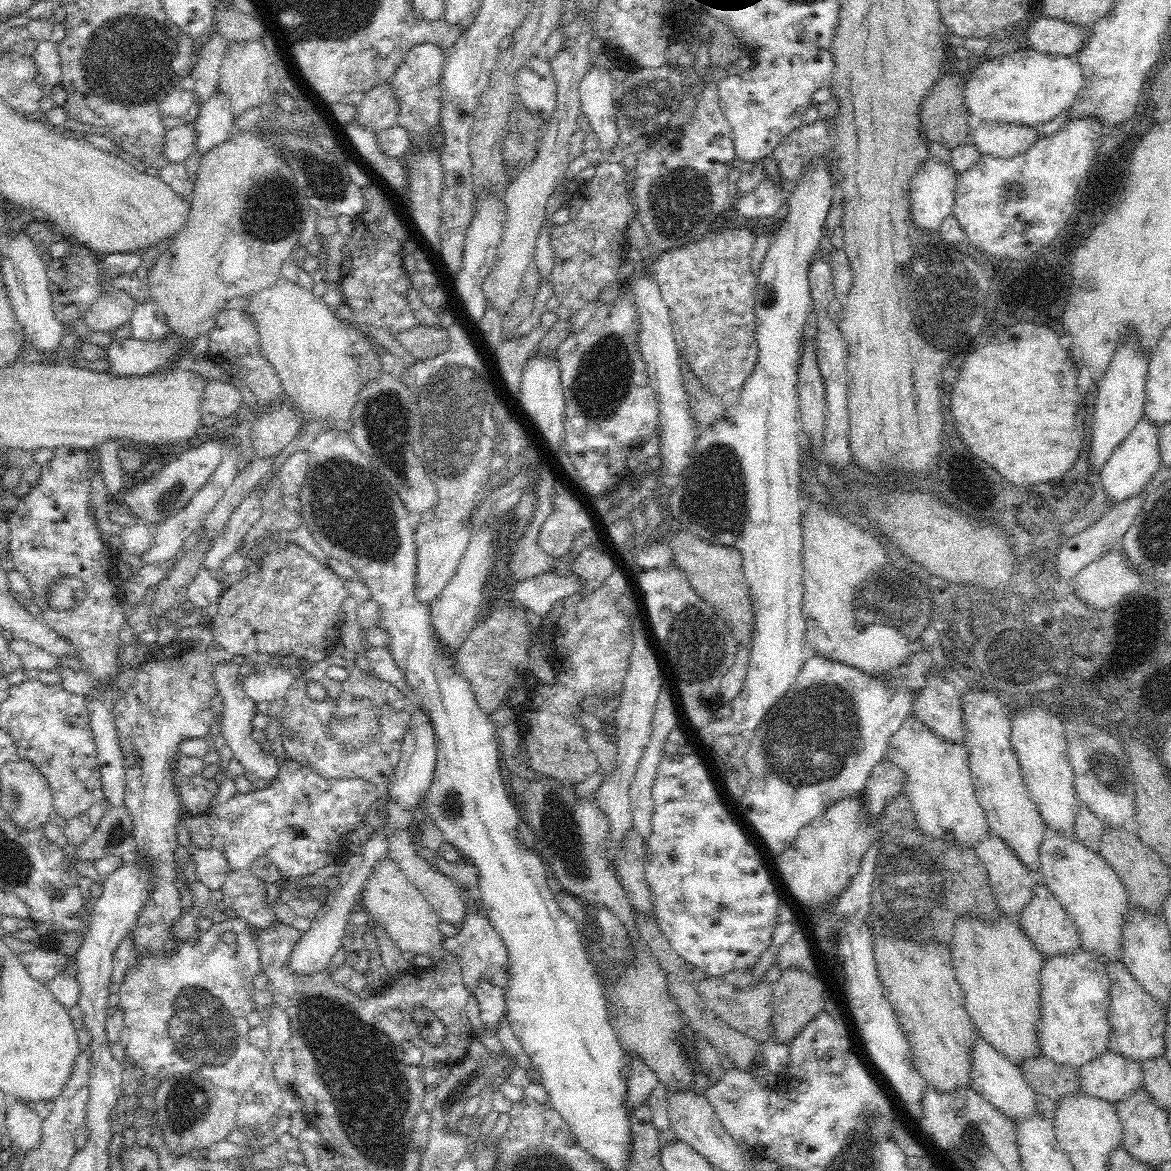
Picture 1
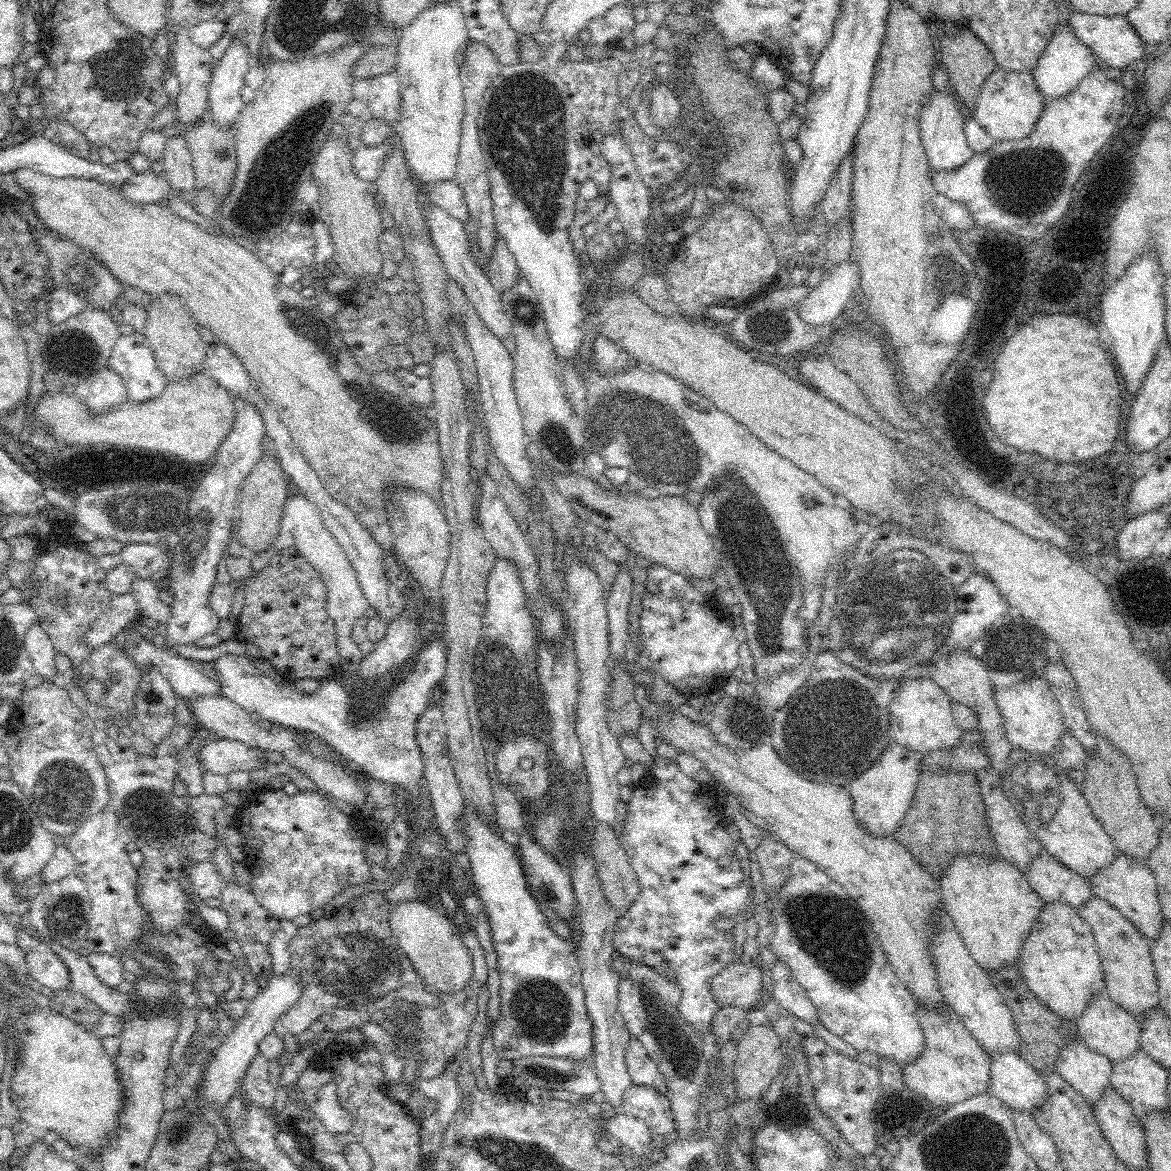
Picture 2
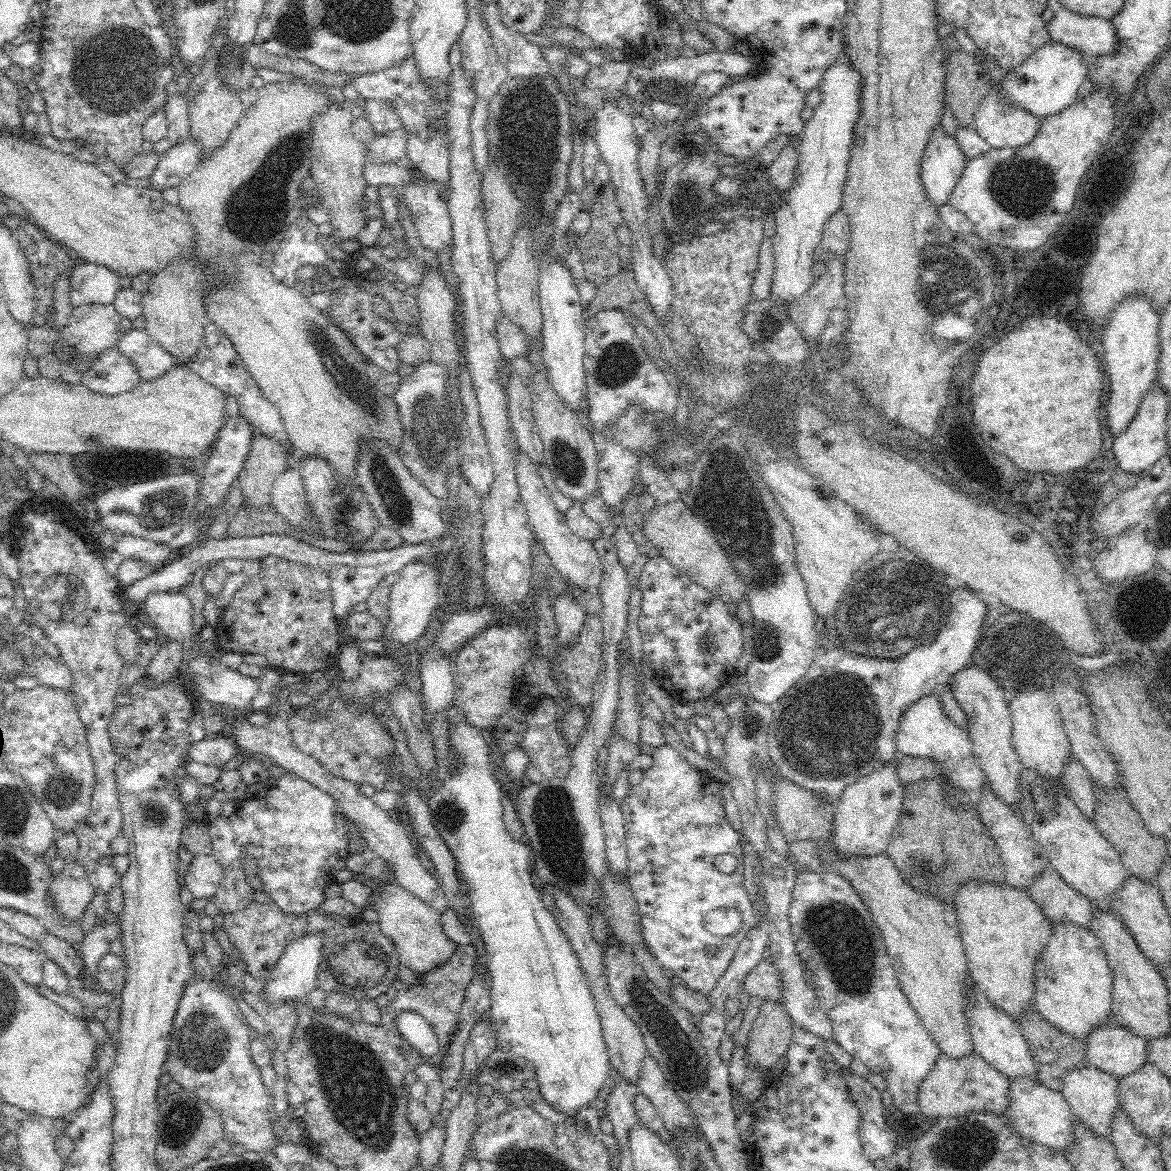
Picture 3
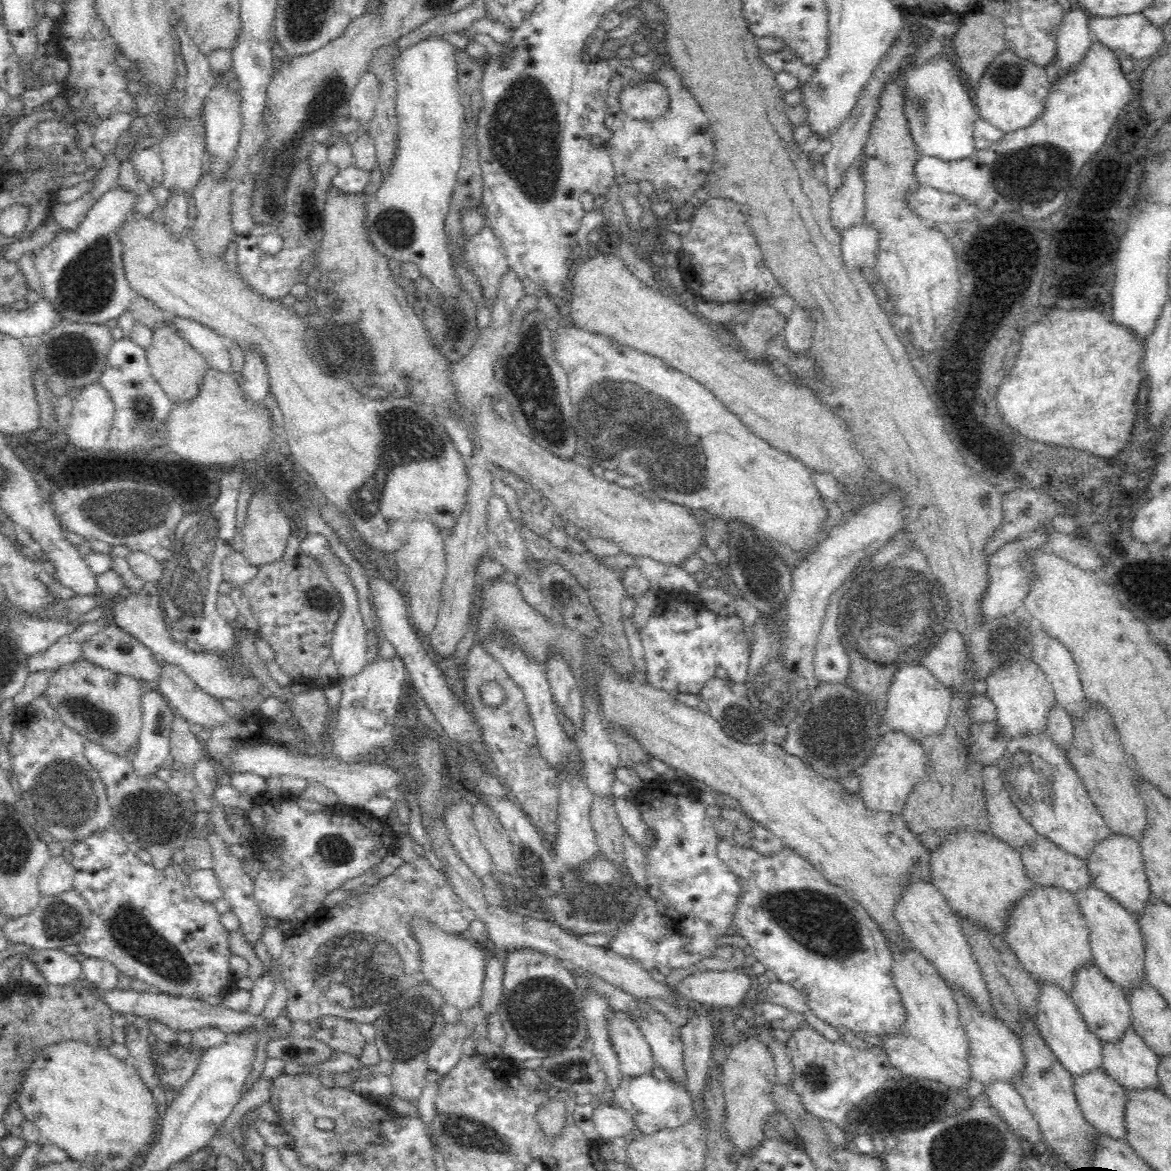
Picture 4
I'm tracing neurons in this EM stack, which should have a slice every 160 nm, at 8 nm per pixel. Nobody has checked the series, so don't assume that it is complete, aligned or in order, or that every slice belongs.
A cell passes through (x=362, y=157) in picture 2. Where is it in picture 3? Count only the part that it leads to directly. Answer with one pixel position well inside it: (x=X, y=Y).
(x=391, y=148)

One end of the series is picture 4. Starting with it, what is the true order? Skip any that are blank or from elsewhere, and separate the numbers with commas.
4, 2, 3, 1

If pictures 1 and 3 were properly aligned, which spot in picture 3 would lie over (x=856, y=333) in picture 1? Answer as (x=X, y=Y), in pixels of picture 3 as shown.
(x=861, y=330)

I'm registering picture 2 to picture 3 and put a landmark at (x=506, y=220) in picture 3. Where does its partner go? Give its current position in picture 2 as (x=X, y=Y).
(x=506, y=220)

